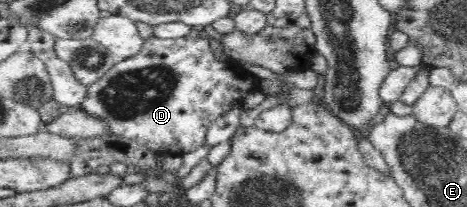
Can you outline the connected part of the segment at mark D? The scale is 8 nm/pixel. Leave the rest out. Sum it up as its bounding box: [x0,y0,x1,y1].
[80,34,259,156]

